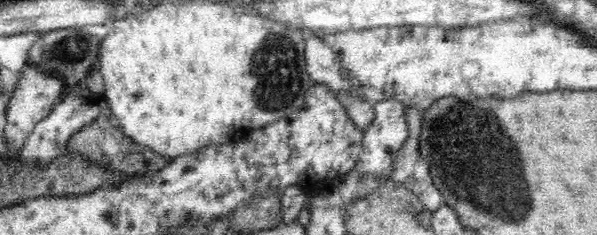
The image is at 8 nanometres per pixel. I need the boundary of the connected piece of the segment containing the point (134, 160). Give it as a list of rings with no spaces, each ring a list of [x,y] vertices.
[[[111,119],[95,120],[93,124],[81,128],[80,132],[70,137],[68,149],[90,156],[94,158],[94,161],[101,162],[102,165],[114,166],[114,169],[125,170],[126,173],[143,175],[164,170],[168,165],[173,164],[176,158],[157,153],[149,145],[141,145],[133,137],[126,135],[122,127]]]

